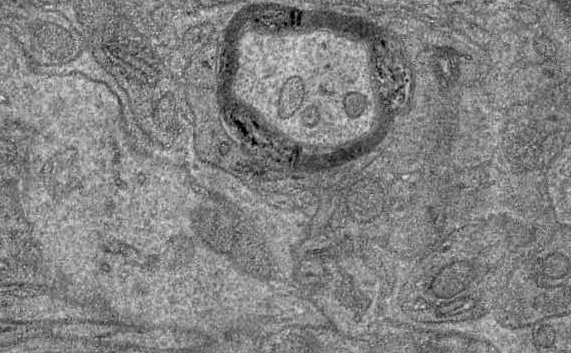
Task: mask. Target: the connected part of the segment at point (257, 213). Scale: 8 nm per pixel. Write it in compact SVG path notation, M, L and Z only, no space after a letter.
M84 47L76 58L65 64L33 65L33 69L36 73L46 75L63 76L72 73L81 73L93 81L106 84L118 97L122 108L124 128L129 136L131 144L138 152L146 153L161 162L184 168L198 189L209 195L218 196L224 199L226 202L237 208L250 221L258 236L262 238L269 254L272 263L272 276L269 284L272 286L274 292L306 293L306 291L308 291L307 288L302 288L295 281L295 270L297 267L295 249L302 241L309 237L311 219L318 210L316 193L315 200L309 205L303 208L283 210L270 205L265 199L264 194L266 193L248 186L240 178L224 169L203 161L197 155L195 150L194 114L187 103L185 93L182 95L182 101L180 102L177 118L178 132L174 141L166 147L158 142L153 142L137 124L125 90L121 88L114 76L108 73L96 61L92 50L89 47Z

